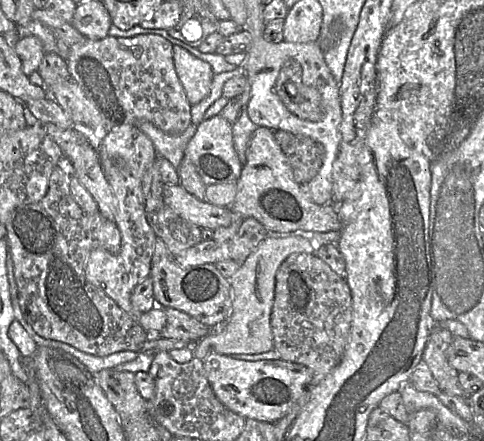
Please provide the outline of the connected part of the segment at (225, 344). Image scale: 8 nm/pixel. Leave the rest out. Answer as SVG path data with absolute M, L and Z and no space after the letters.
M284 234L267 235L256 248L240 263L239 269L230 279L232 307L230 314L219 332L211 332L197 341L192 348L195 358L212 354L260 354L273 349L271 312L275 295L276 273L282 262L293 253L315 254L318 247L304 236Z

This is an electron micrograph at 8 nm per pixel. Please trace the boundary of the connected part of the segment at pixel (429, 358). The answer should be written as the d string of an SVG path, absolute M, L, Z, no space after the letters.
M434 327L423 350L421 362L431 371L440 391L466 398L465 392L459 385L458 371L449 364L447 359L453 337L446 328Z

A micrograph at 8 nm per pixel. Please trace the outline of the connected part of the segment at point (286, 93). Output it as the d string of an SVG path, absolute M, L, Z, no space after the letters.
M288 59L283 63L275 90L286 108L299 118L309 121L323 119L321 94L315 87L302 82L302 67L296 60Z

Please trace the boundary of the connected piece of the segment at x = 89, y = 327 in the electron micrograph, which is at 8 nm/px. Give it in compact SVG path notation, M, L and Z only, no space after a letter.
M63 164L57 165L49 177L46 195L38 202L16 207L5 222L22 313L40 337L69 344L82 352L100 357L122 351L139 353L151 335L144 330L139 320L122 310L86 277L85 268L90 252L94 249L118 252L120 232L116 224L99 211L87 212L76 203L70 191L70 175L69 168Z

